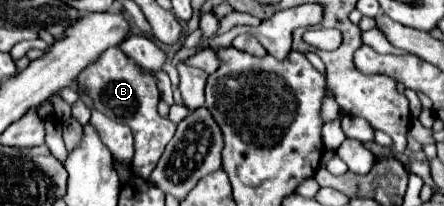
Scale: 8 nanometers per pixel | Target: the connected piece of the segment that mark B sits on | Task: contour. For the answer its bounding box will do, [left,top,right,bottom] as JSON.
[76,48,176,180]

